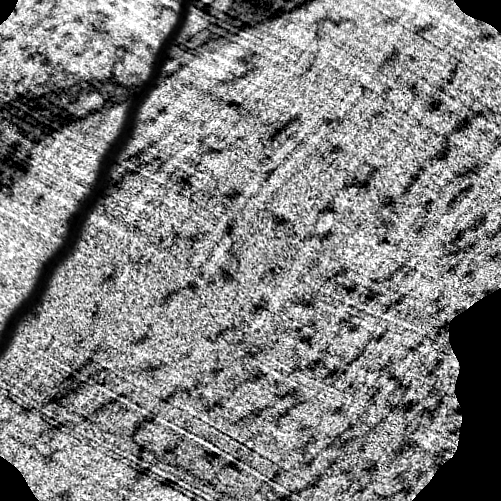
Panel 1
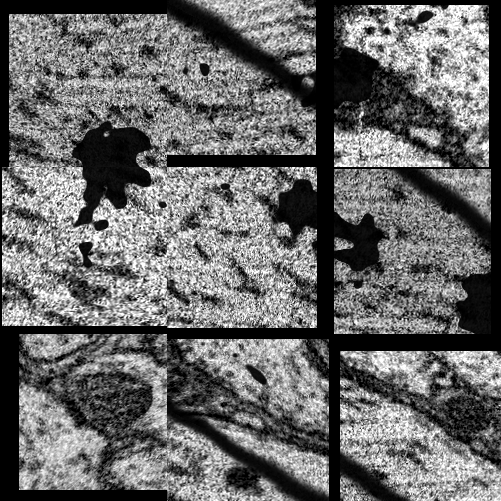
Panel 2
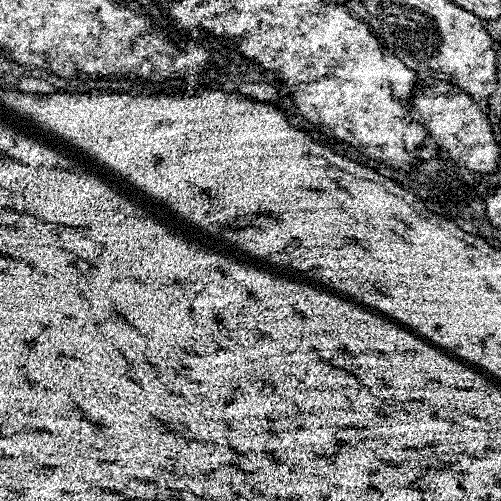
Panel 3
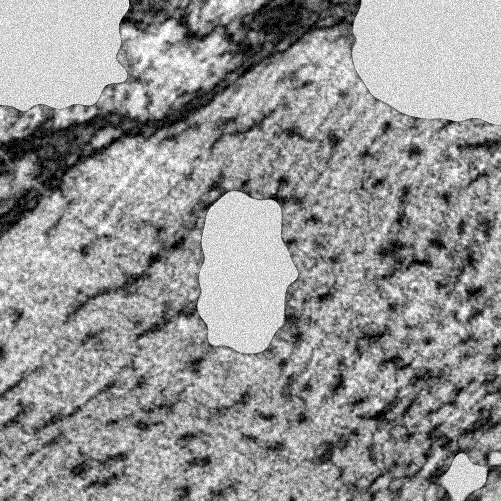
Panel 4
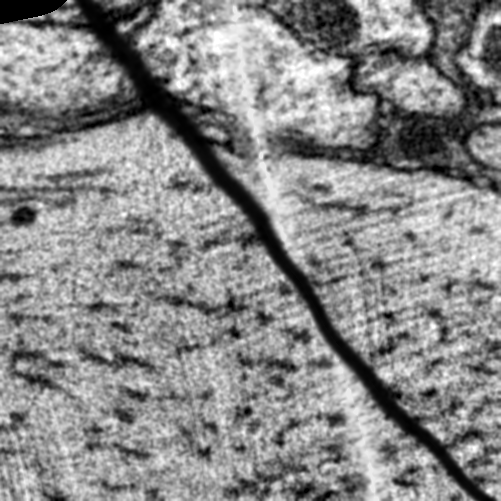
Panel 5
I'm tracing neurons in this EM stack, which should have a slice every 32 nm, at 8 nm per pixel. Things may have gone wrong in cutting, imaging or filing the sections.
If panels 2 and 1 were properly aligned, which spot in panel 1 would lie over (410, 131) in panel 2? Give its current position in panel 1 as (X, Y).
(73, 114)

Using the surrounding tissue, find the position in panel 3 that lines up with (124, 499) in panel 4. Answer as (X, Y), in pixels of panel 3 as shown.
(11, 297)

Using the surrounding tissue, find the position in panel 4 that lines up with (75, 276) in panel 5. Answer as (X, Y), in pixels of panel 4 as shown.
(81, 368)

